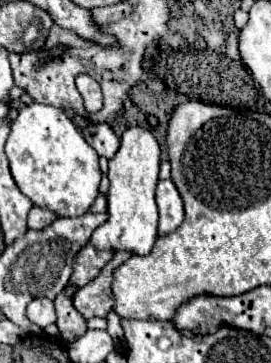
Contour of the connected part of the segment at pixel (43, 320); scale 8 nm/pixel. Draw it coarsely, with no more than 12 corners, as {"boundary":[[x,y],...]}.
{"boundary":[[46,297],[28,303],[28,319],[38,327],[56,321],[54,301]]}

